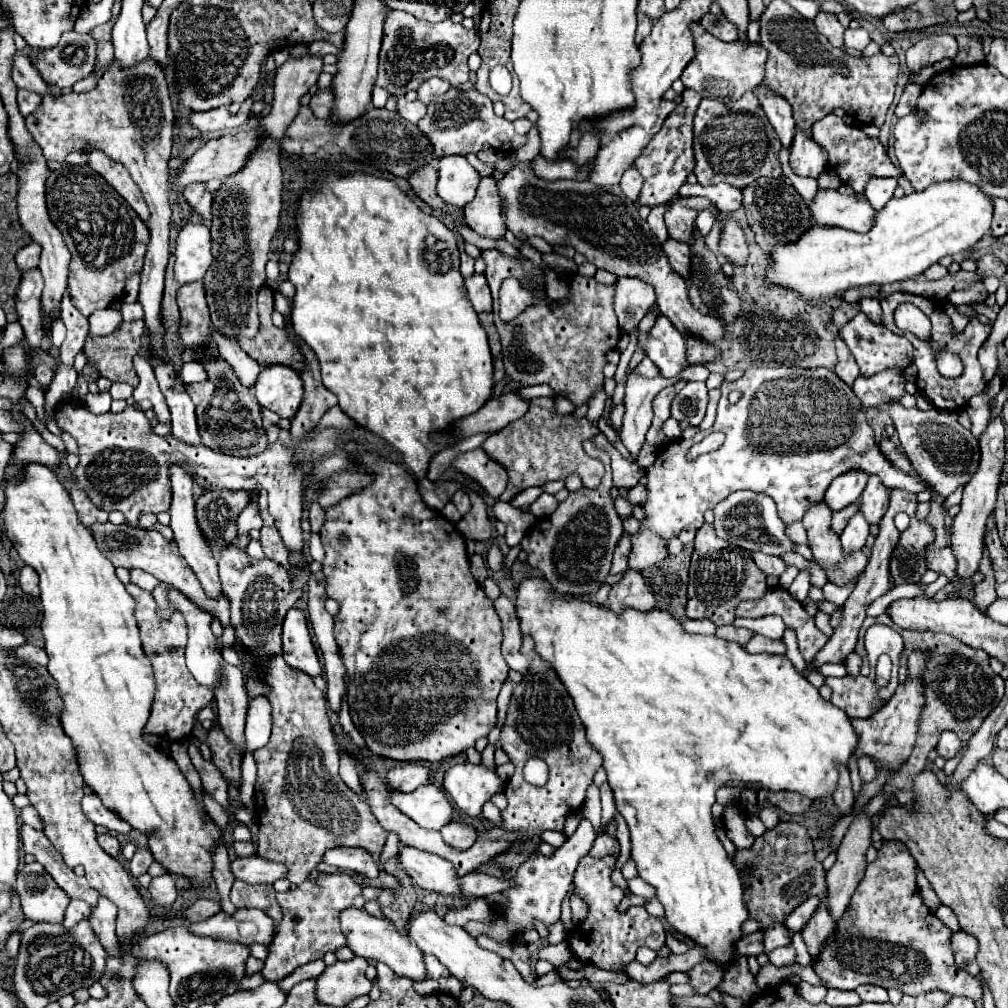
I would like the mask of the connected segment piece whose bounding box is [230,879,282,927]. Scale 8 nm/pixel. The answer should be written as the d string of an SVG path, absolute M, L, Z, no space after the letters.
M236 879L234 887L230 891L230 901L236 907L258 907L266 915L274 919L274 925L280 923L280 909L276 903L276 891L272 885L250 885L246 881Z

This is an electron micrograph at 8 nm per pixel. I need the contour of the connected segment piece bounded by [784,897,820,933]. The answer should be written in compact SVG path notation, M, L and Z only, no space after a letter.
M810 897L810 899L806 899L806 901L802 901L786 919L784 919L784 923L786 923L786 927L790 929L790 931L800 931L804 925L806 925L806 921L812 917L812 913L814 913L814 909L818 907L818 903L820 903L820 897Z

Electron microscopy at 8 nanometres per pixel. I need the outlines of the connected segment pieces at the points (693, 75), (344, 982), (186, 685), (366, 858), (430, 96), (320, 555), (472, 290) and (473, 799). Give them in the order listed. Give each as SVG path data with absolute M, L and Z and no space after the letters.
M692 25L694 41L698 45L698 53L694 61L684 69L682 73L682 83L688 89L694 89L698 93L706 91L708 99L718 99L718 101L736 101L742 97L746 91L754 91L762 79L764 79L764 65L768 59L768 51L758 45L758 43L724 43L718 37L710 35L702 25Z
M354 957L352 961L338 961L326 967L316 979L316 1001L330 1007L344 1007L360 995L368 995L372 983L366 979L366 959Z
M128 583L126 591L136 601L136 621L138 621L138 627L140 627L142 645L144 645L144 651L146 651L148 659L154 665L156 685L158 685L154 705L152 705L152 715L150 715L150 721L146 725L146 735L156 733L156 735L166 737L170 741L184 739L192 733L194 719L196 719L198 711L204 709L212 701L214 693L208 687L202 687L188 673L188 667L186 667L186 661L184 661L188 631L186 631L186 623L182 621L182 615L174 613L170 621L162 621L156 615L156 601L152 599L152 593L136 587L134 583Z
M334 847L334 849L326 849L322 861L330 867L338 867L338 869L356 869L358 873L376 879L378 877L378 867L372 859L370 853L366 853L364 849L352 849L352 847Z
M432 77L432 79L428 79L428 81L424 81L424 83L420 85L420 89L418 89L418 99L420 99L422 103L430 103L430 101L434 101L434 97L446 93L448 89L450 89L450 83L448 83L448 81L444 81L444 79L440 79L440 77Z
M312 533L312 537L310 537L310 555L318 563L324 559L324 547L322 547L320 535L316 535L316 533Z
M474 273L472 277L468 277L466 287L468 287L468 297L470 297L470 301L478 313L480 311L492 311L490 287L486 283L484 273Z
M456 763L444 775L444 789L454 803L470 817L482 815L482 805L496 793L502 791L504 781L484 765Z

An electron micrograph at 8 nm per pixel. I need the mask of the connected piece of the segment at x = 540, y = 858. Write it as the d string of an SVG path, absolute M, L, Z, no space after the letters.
M582 819L580 825L578 825L578 831L572 837L568 837L568 841L562 847L558 847L550 857L544 857L542 853L534 853L514 875L514 881L518 883L518 887L510 889L510 891L504 891L504 895L510 901L508 911L494 913L494 919L488 925L478 923L478 921L466 923L464 925L466 933L470 933L470 935L488 935L488 937L492 937L492 939L496 939L500 943L508 943L510 939L516 937L518 927L532 927L534 917L538 921L542 921L544 925L556 923L560 919L562 899L570 891L572 875L574 875L580 859L590 853L596 837L598 835L594 831L594 825L588 819Z

